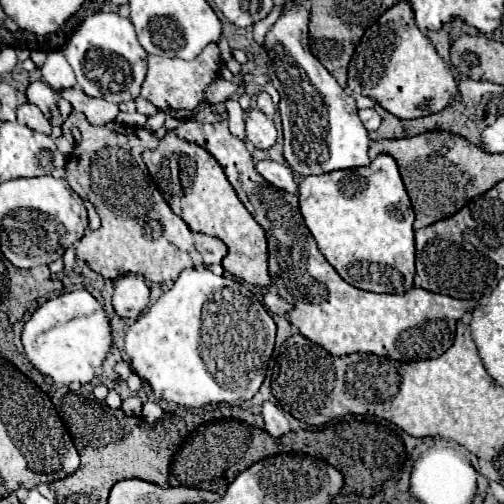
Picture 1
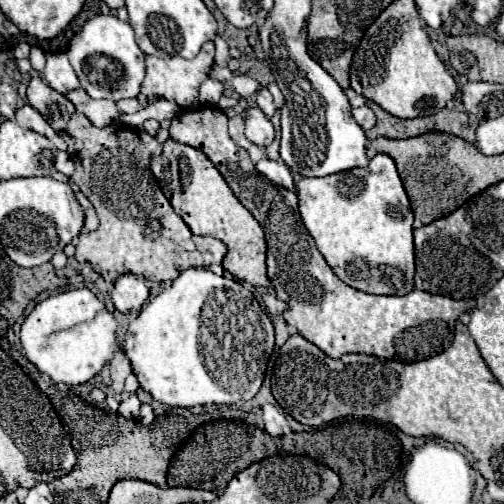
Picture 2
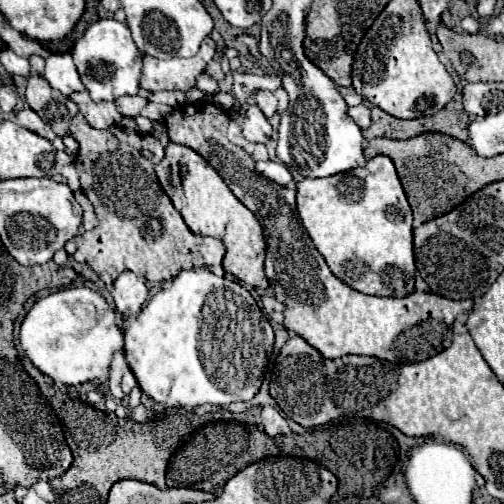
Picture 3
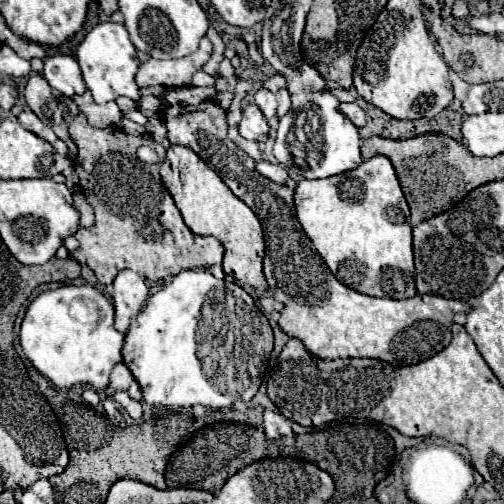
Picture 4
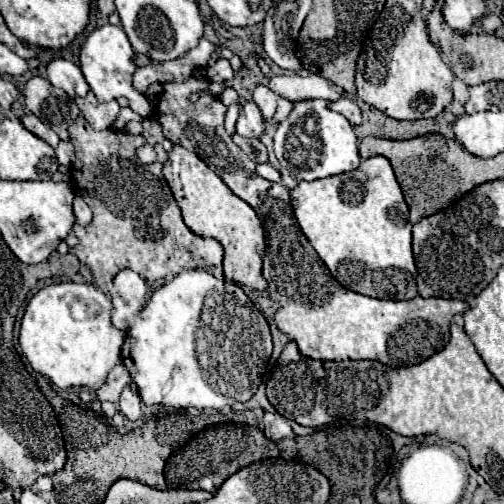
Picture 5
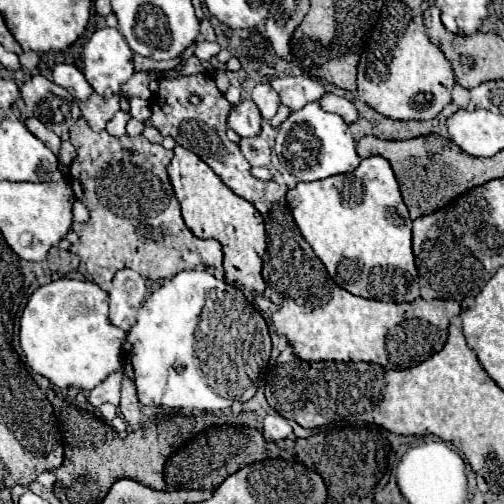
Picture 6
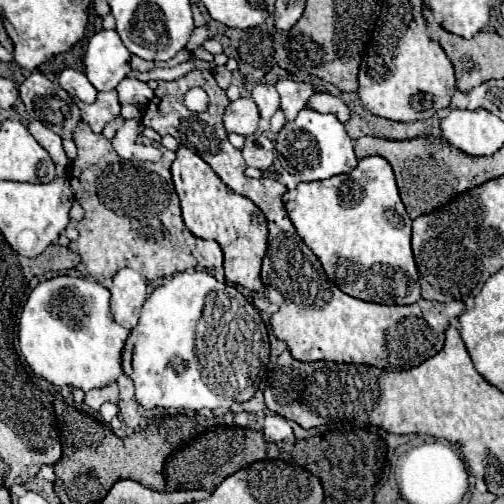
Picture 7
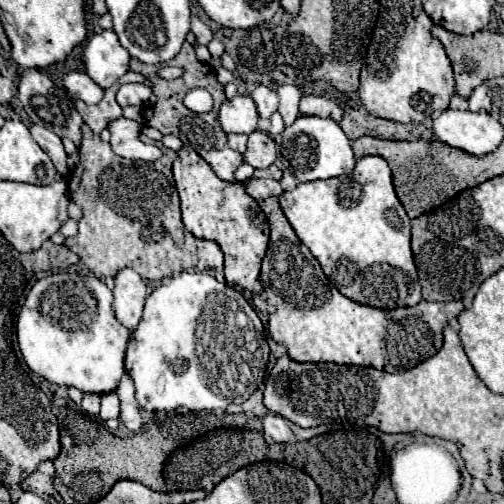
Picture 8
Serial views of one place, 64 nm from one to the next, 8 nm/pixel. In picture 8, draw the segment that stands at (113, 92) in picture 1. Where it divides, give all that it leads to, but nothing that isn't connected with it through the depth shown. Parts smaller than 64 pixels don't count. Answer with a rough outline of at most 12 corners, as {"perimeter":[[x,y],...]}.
{"perimeter":[[116,32],[94,34],[84,50],[86,74],[110,88],[130,56]]}

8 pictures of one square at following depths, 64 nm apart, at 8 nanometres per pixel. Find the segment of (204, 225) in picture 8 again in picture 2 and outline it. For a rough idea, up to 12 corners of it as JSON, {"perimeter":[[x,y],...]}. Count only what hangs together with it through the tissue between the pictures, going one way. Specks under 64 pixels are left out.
{"perimeter":[[168,138],[150,158],[192,234],[225,271],[270,286],[264,230],[204,152]]}

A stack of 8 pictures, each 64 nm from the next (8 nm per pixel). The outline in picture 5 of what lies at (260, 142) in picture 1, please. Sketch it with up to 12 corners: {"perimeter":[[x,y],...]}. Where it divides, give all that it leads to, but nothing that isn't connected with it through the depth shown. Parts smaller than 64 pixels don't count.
{"perimeter":[[246,102],[236,122],[244,138],[260,138],[266,122],[254,102]]}

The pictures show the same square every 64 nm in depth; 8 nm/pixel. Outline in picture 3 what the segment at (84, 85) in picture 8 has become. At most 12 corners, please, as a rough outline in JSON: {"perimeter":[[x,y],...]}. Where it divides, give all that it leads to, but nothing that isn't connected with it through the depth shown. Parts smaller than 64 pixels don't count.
{"perimeter":[[50,54],[44,78],[70,96],[84,90],[70,54]]}

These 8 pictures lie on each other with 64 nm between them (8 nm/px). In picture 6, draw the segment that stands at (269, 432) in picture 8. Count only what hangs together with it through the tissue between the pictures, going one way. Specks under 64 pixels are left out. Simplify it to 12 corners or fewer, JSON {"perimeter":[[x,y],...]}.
{"perimeter":[[280,414],[264,418],[264,438],[272,442],[296,438]]}

